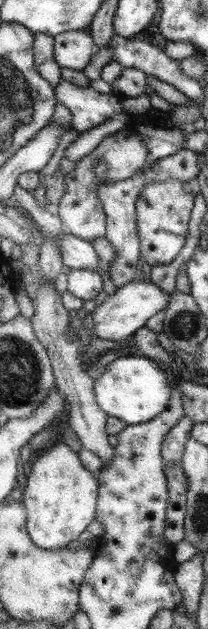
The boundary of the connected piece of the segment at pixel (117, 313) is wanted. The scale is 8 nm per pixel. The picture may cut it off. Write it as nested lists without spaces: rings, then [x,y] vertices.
[[[132,280],[123,287],[117,288],[101,305],[95,307],[90,313],[93,321],[94,334],[101,340],[123,340],[132,336],[138,328],[145,327],[145,322],[156,312],[166,308],[163,290],[159,289],[150,280]]]

